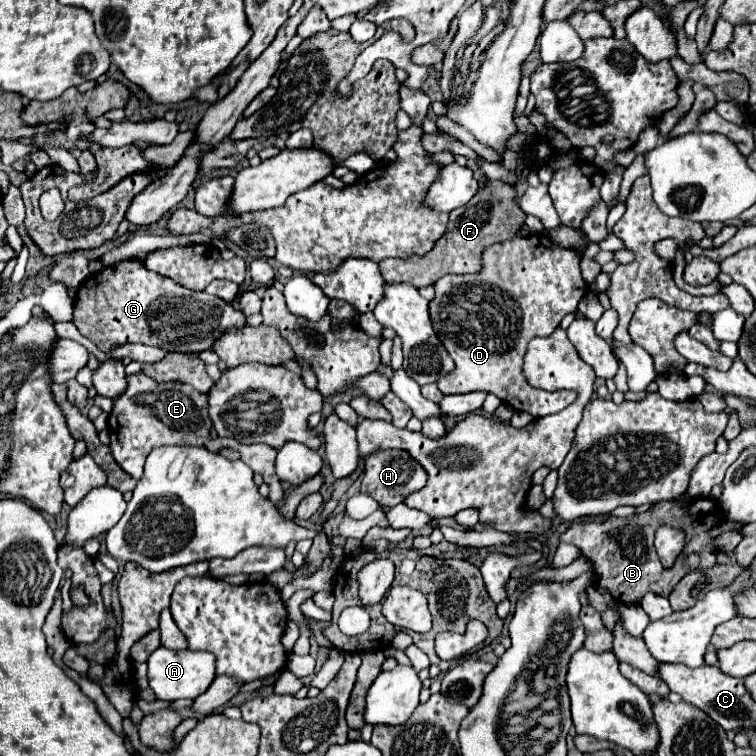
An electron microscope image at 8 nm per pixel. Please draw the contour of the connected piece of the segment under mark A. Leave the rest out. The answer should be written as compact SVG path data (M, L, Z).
M158 647L148 657L148 683L158 699L176 701L176 699L194 699L202 695L210 683L214 681L214 655L206 651L170 651L166 647Z

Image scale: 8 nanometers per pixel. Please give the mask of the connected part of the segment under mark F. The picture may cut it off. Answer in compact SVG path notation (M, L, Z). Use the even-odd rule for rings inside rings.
M488 181L478 193L462 207L450 211L450 221L446 233L436 241L430 253L408 259L384 259L378 263L384 281L408 281L418 289L424 285L436 283L446 273L476 273L480 269L480 253L492 243L500 243L518 233L522 223L526 221L526 213L520 209L516 201L516 189L504 181ZM506 213L506 225L504 225Z

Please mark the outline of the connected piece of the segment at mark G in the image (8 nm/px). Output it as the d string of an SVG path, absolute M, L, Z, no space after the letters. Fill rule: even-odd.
M126 259L90 275L82 283L76 291L72 323L104 353L120 343L144 343L164 351L200 353L210 349L224 333L242 329L246 317L220 297L190 291L170 277L152 273L142 261Z

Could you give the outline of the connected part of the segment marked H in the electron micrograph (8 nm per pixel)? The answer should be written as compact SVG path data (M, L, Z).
M398 449L376 451L376 453L368 455L364 461L366 461L366 469L364 469L364 479L362 479L360 491L374 497L382 507L394 507L394 505L402 503L410 493L414 493L422 485L426 485L426 479L428 479L426 469L414 457L410 457L410 453L406 453L406 451L398 451Z

